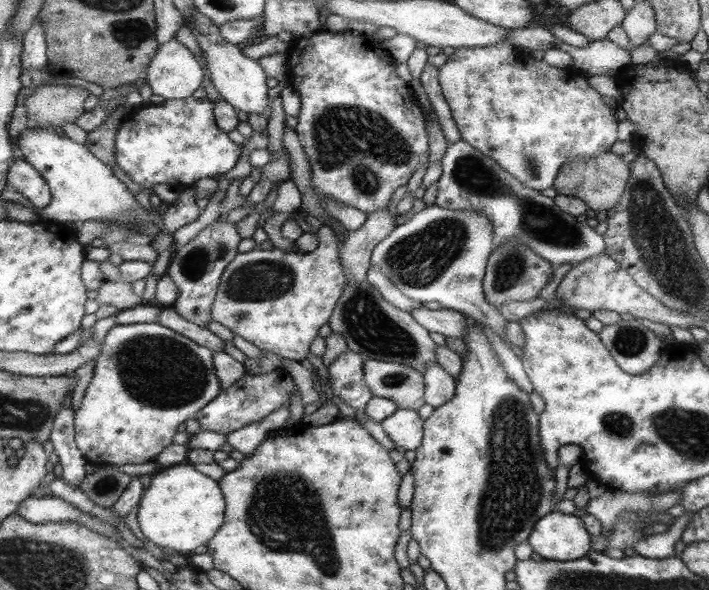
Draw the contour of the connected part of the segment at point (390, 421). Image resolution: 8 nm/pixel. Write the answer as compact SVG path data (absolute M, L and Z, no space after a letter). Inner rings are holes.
M395 409L393 414L380 422L387 438L396 448L406 451L419 448L421 442L421 418L411 409Z

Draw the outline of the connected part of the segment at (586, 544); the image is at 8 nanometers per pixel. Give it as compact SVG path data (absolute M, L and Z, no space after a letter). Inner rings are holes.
M559 510L552 514L545 514L545 517L542 517L529 533L527 542L531 549L544 560L573 561L584 558L592 552L591 535L585 530L584 524L579 522L578 516L560 514Z

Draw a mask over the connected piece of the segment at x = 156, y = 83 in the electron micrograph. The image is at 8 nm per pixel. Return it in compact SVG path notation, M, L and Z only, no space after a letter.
M173 39L157 47L156 54L149 62L145 82L149 84L152 94L164 99L180 99L191 97L191 94L201 86L204 70L195 59L192 52Z

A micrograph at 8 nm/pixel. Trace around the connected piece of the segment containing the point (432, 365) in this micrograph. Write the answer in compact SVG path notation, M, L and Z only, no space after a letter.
M429 362L425 366L424 403L434 409L444 405L456 392L456 381L437 362Z

